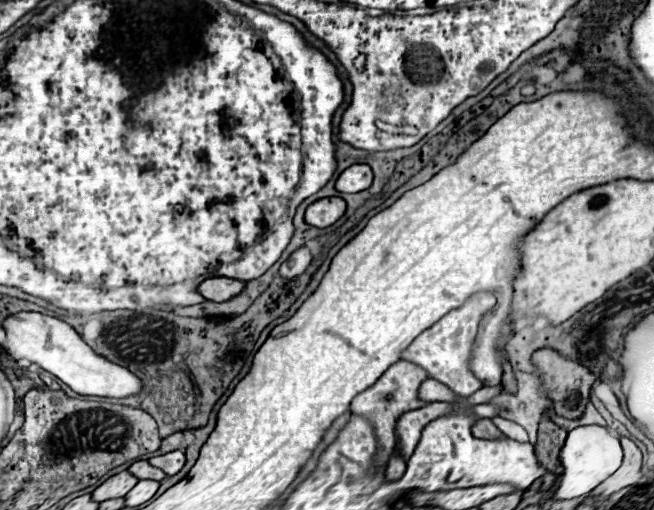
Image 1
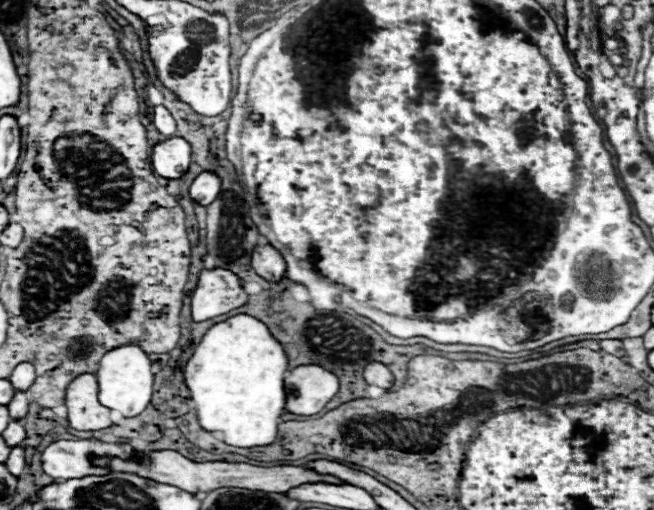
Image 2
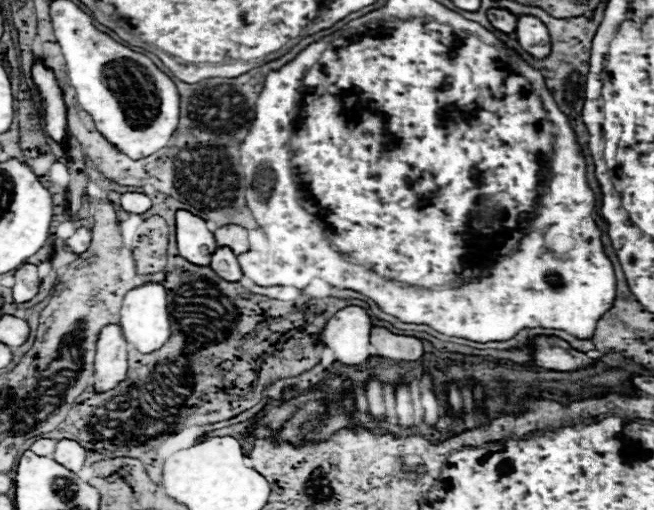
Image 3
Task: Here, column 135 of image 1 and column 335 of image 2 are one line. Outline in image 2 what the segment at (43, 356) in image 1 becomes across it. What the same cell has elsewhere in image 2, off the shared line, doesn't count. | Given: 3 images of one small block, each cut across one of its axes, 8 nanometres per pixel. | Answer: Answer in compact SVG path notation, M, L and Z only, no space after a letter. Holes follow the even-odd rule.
M318 364L296 366L284 376L286 412L312 416L318 414L340 390L340 380Z

